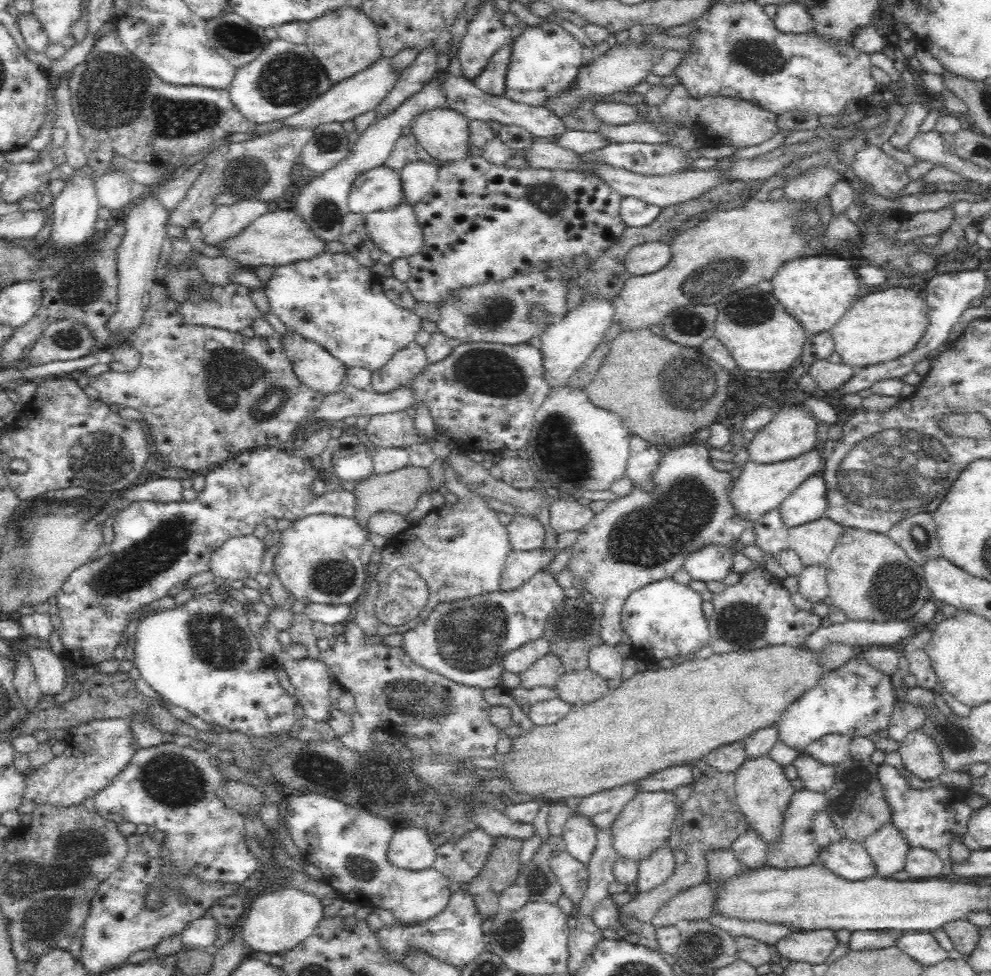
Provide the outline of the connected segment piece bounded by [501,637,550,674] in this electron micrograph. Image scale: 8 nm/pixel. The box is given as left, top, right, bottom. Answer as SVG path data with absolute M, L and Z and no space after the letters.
M544 638L527 642L518 649L512 649L507 656L501 660L504 672L520 674L528 670L530 665L550 653L549 642Z

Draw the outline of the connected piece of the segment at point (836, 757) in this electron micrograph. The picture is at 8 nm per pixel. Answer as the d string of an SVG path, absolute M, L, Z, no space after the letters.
M828 734L820 740L812 742L804 753L827 765L838 765L850 755L851 738L838 734Z

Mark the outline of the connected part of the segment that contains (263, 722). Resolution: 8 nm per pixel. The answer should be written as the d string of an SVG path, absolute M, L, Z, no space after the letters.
M214 592L201 593L198 598L193 597L192 600L188 600L186 604L178 606L178 608L172 608L172 610L159 610L146 617L142 617L135 632L135 644L134 644L134 666L138 668L141 673L141 678L154 689L163 700L190 711L193 715L201 718L203 721L209 724L222 726L224 730L233 733L244 734L245 737L252 737L258 739L267 739L276 735L286 735L290 733L290 729L296 724L297 719L295 716L296 702L295 699L286 693L280 682L277 680L277 673L274 670L274 662L265 654L258 642L258 638L252 632L247 619L246 611L243 605L232 597L224 597L224 595L217 595Z

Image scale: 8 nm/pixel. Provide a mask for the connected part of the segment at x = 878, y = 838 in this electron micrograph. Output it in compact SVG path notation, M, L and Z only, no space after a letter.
M892 822L885 823L869 834L862 847L876 865L876 877L882 878L902 870L910 850L903 831Z

